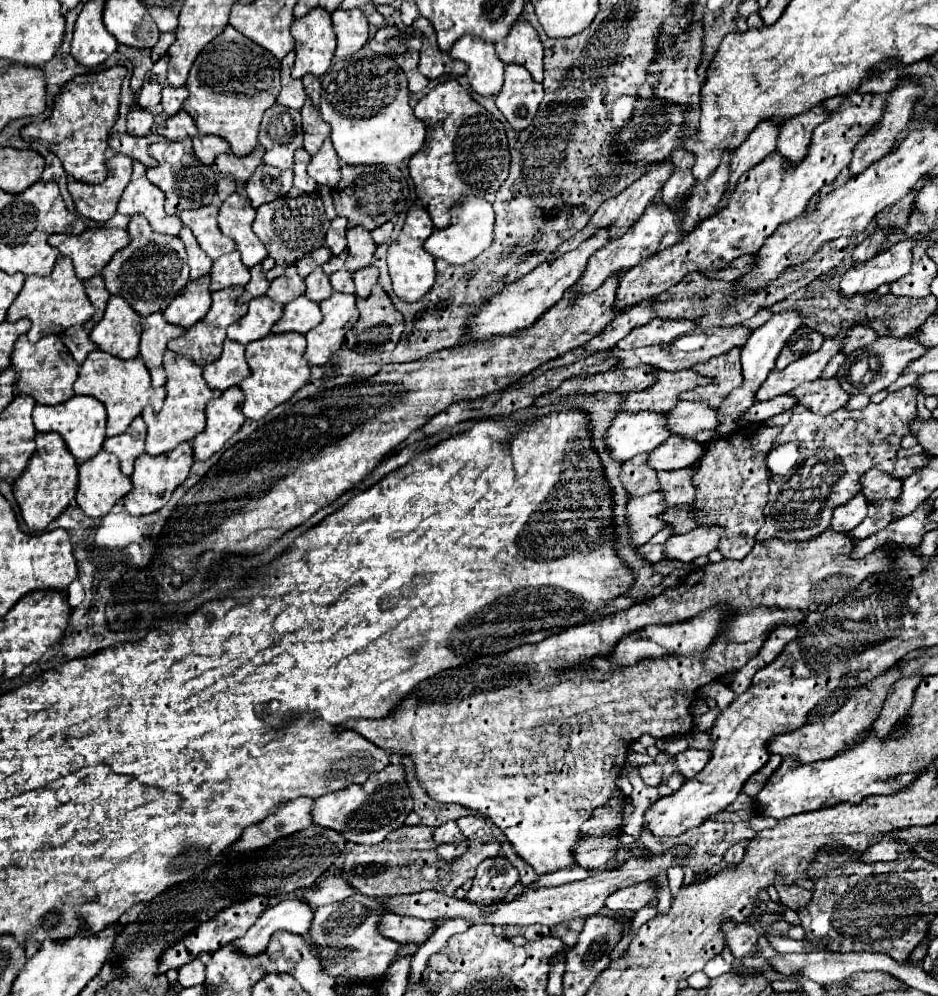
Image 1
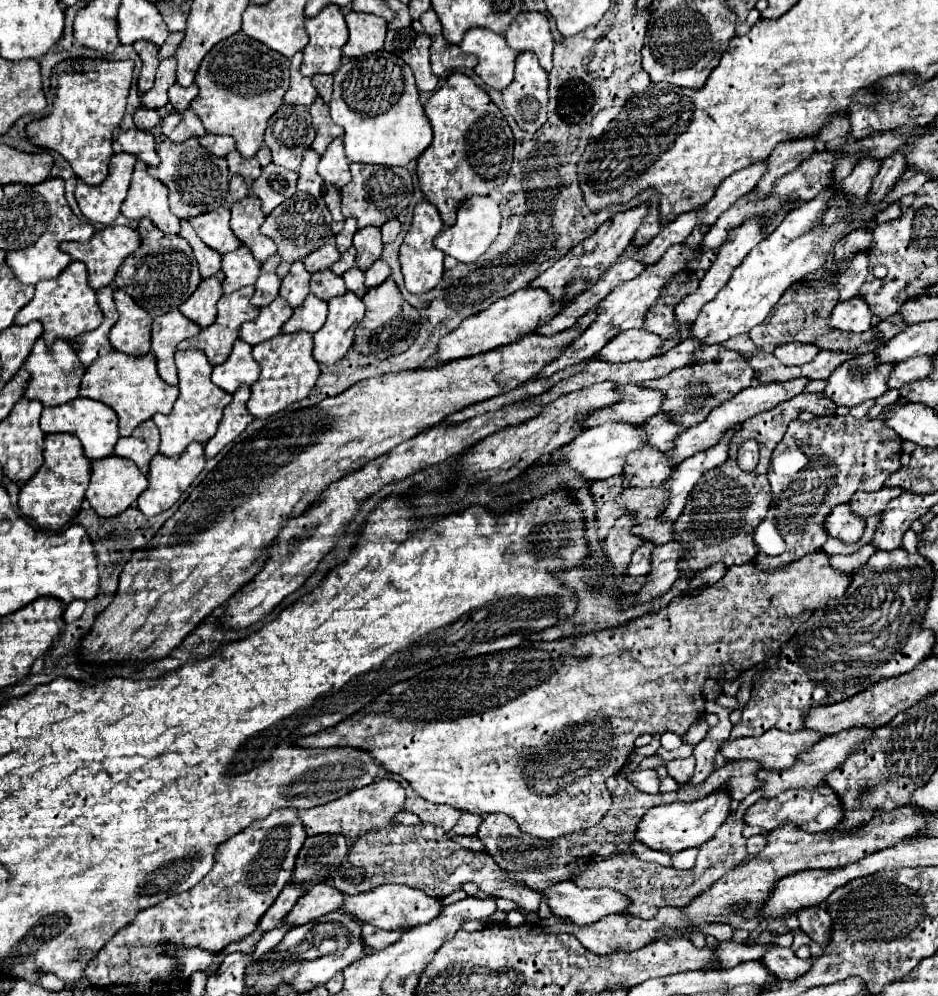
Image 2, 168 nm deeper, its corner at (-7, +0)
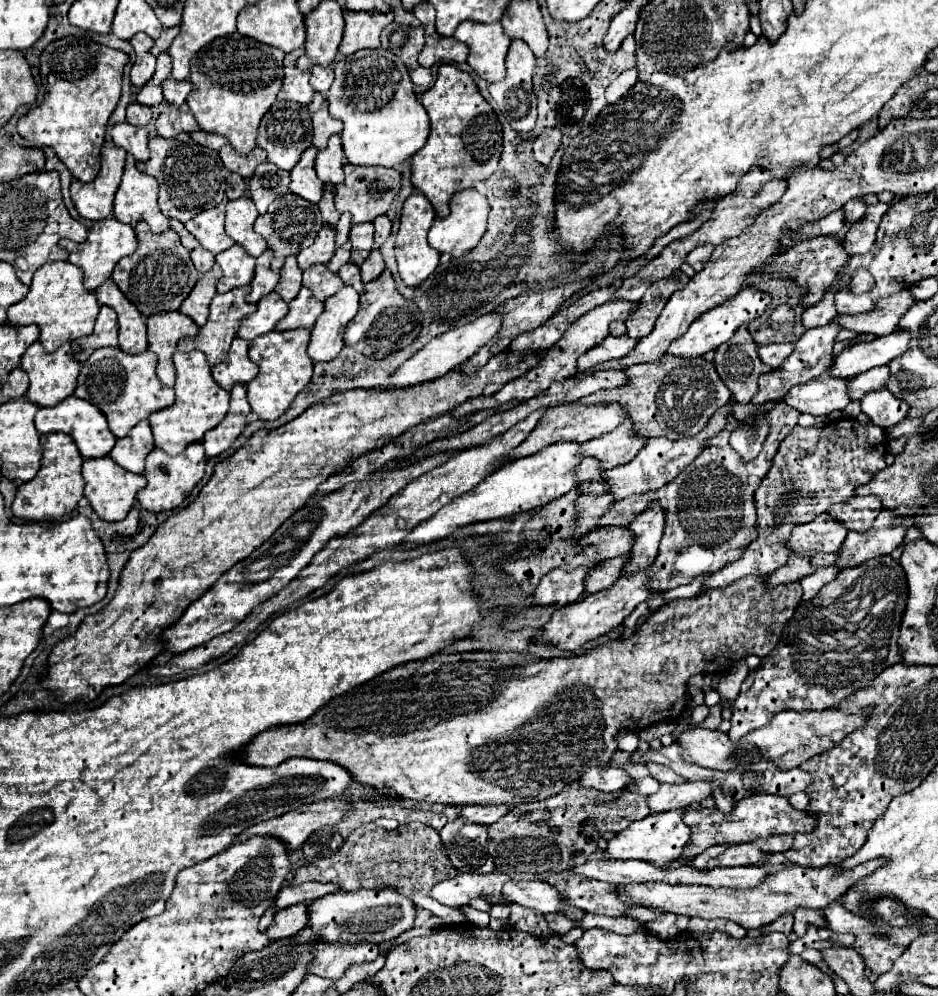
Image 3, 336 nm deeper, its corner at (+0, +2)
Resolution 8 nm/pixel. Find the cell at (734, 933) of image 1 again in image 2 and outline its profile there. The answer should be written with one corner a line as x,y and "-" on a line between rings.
768,944
766,952
760,960
782,980
798,978
800,974
804,974
804,970
808,970
808,966
812,966
812,960
806,960
806,962
798,960
790,948
782,948
776,944

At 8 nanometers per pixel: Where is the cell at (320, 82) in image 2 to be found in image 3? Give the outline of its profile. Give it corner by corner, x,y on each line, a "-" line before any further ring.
313,66
311,68
311,86
321,92
323,96
327,96
329,92
329,86
333,82
333,70
331,68
323,68
323,66

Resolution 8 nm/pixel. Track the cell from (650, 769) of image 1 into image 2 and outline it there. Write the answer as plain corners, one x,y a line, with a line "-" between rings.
640,770
634,776
630,776
628,780
638,790
648,792
648,794
658,794
658,790
660,790
660,778
658,778
658,772
656,770

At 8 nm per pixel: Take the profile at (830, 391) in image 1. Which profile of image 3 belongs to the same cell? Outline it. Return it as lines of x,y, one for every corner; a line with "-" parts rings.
779,402
773,410
769,410
767,416
771,420
771,432
763,444
761,454
755,460
744,461
727,444
729,434
739,424
739,420
731,416
723,430
705,442
703,452
687,468
683,468
673,482
669,482
661,490
615,502
597,520
597,526
627,528
637,514
651,506
651,502
657,502
663,508
665,534
661,538
657,562
653,564
653,568
649,568
647,588
651,592
667,592
681,584
689,584
695,576
721,570
725,564
729,564
729,560
737,560
737,556
741,556
741,552
757,538
757,512
753,492
769,472
771,460
775,458
781,440
795,428
799,412
793,412
793,408
787,408
783,402

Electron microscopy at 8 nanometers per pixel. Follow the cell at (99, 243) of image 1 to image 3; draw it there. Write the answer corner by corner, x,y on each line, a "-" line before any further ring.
113,216
109,218
103,218
99,222
95,222
89,230
89,236
85,242
77,244
77,242
71,242
67,238
63,238
59,242
61,248
65,248
69,252
69,262
73,262
75,266
79,266
83,270
83,284
89,292
97,290
105,280
111,278
111,272
113,268
117,266
117,262
123,258
123,256
129,256
137,250
137,238
135,238
135,230
133,226
129,224
121,224
119,220
115,220

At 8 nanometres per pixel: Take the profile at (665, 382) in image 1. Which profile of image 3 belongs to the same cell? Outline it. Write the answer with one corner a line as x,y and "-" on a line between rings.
565,404
565,408
551,408
547,410
541,420
537,422
537,428
533,428
533,432
529,434
529,440
525,440
525,444
521,444
521,448
515,448
513,452
509,452
505,456
505,462
513,462
525,456
533,456
537,452
541,452
543,448
547,448
549,444
555,444
559,440
571,440
571,442
587,442
593,436
601,436
613,428
617,428
617,424
621,424
627,416
621,414
621,408
617,406
609,406
605,408
603,404
595,404
585,408
581,404
581,408
577,408
577,404

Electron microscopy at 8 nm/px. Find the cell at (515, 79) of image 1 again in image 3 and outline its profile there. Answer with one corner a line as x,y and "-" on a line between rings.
513,40
505,58
505,66
507,66
507,76
501,82
491,84
489,94
497,102
501,114
507,118
507,122
515,132
521,132
521,134
531,132
537,120
537,100
535,100
533,82
531,82
531,76
535,70
535,56
531,48
523,40

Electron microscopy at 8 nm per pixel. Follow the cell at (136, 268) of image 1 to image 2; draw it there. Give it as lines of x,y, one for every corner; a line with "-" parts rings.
148,218
140,220
138,234
142,238
142,244
122,262
120,270
116,272
116,288
126,290
126,294
132,296
136,304
142,306
150,316
178,310
178,306
192,296
202,280
198,278
198,262
192,254
190,244
182,236
164,234

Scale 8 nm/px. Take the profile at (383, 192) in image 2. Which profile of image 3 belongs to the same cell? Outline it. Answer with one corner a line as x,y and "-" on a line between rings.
345,164
345,180
335,188
335,204
339,212
351,212
353,224
373,222
377,216
385,214
393,202
393,198
401,190
401,174
393,168
381,166
351,166

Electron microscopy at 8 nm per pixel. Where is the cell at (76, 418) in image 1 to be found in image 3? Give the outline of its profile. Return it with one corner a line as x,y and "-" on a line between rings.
69,396
53,408
41,408
35,416
35,428
37,428
39,434
49,434
49,432
69,434
75,440
75,444
77,444
83,458
107,456
113,450
115,442
117,442
117,438
107,428
107,420
105,420
103,412
99,412
93,404
89,404
87,400
81,400
77,396

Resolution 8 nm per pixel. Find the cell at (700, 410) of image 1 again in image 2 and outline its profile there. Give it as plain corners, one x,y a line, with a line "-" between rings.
660,412
660,414
652,416
644,424
644,428
648,430
648,444
662,450
662,452
672,450
676,436
684,430
684,426
678,424
676,420
672,420
666,412

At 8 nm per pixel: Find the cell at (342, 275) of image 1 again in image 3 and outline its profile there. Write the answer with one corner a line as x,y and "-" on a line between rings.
345,264
345,266
341,266
341,270
339,270
339,276
341,276
341,280
345,282
345,284
349,284
349,286
353,286
357,292
363,292
363,280
361,280
361,274
359,274
359,266
357,264

